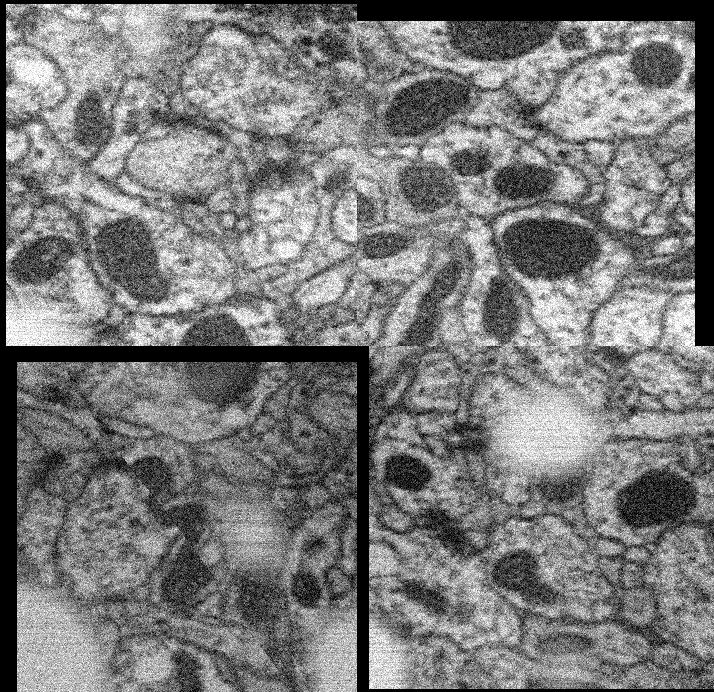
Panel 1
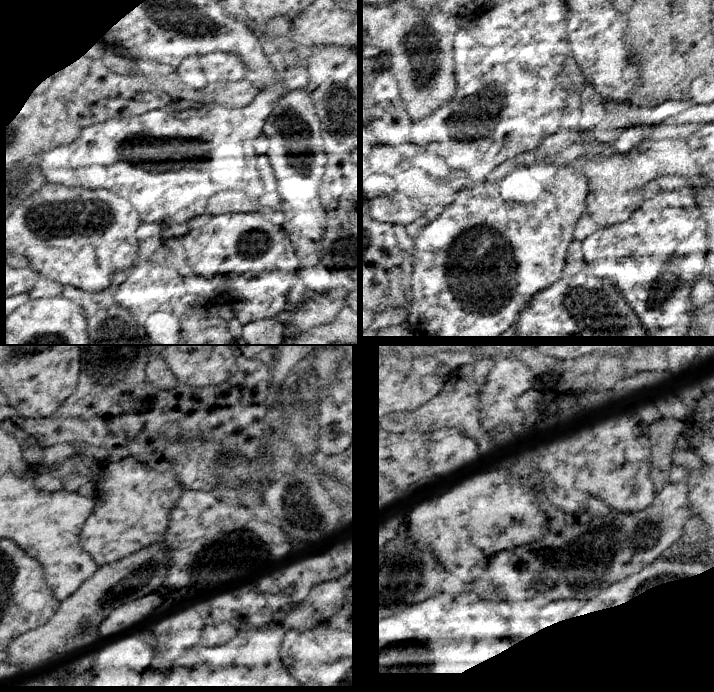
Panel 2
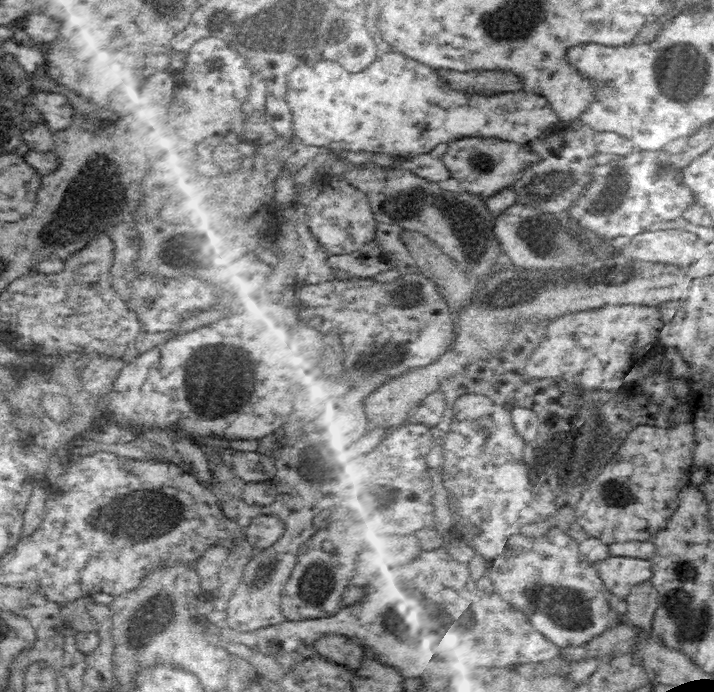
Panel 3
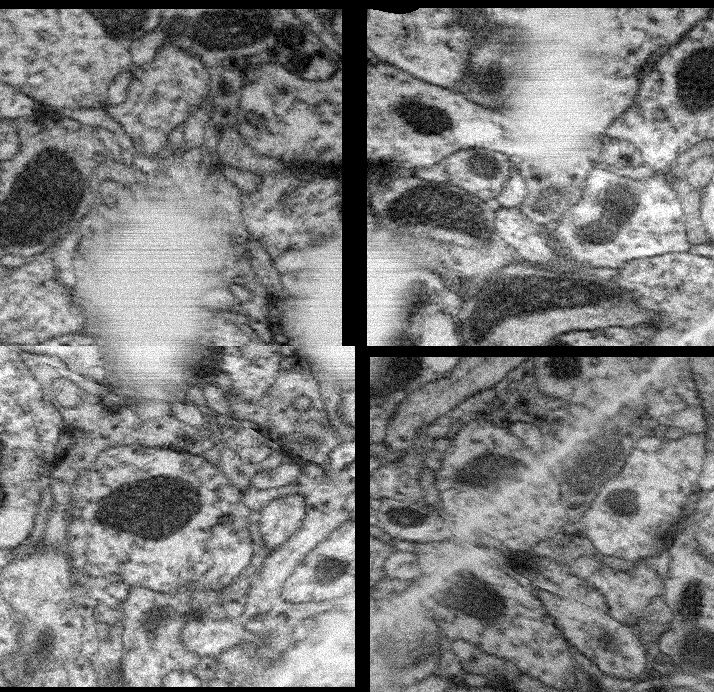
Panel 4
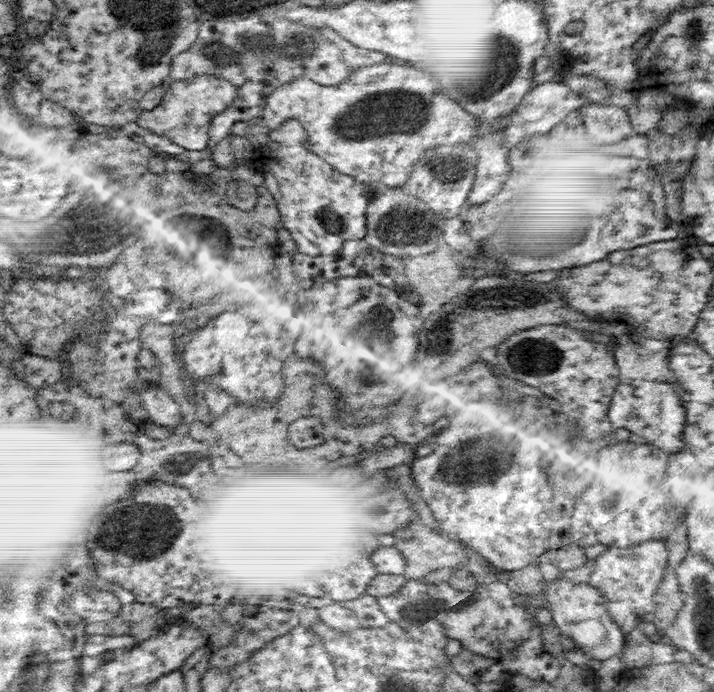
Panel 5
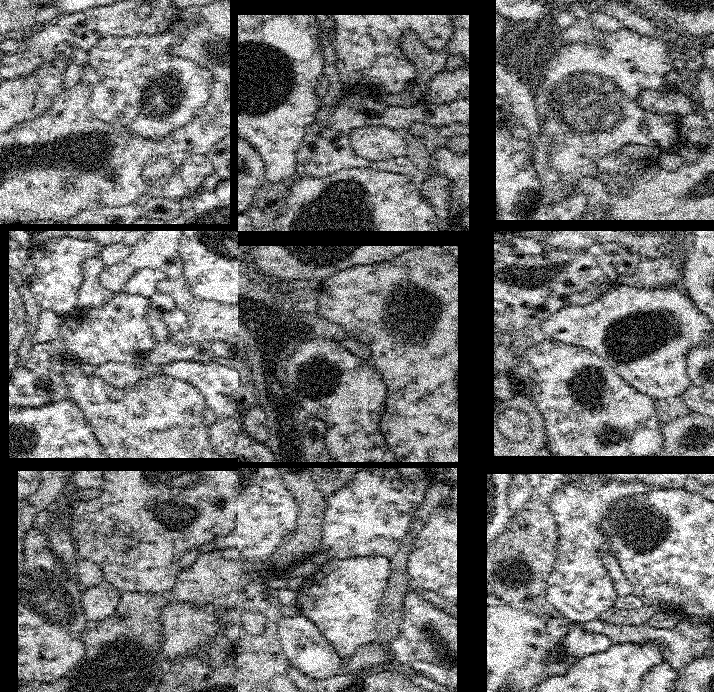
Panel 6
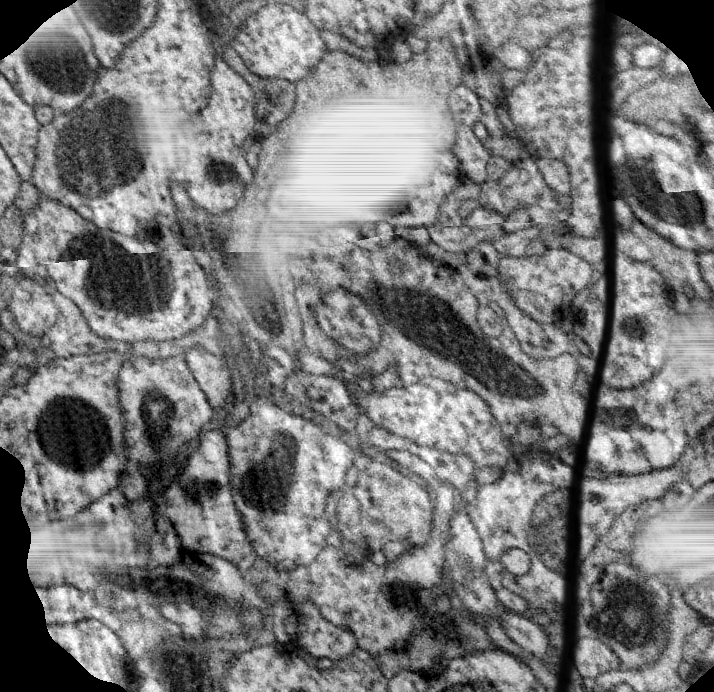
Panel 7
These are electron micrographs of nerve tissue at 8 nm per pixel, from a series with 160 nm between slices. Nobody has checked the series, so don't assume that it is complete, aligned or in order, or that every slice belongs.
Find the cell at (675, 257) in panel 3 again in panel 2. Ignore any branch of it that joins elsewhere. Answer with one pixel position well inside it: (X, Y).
(128, 614)

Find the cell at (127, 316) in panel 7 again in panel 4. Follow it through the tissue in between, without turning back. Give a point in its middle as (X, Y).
(621, 220)

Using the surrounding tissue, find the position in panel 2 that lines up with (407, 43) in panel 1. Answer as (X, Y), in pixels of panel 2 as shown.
(460, 614)

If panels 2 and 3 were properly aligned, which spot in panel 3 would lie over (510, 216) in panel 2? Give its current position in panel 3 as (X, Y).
(165, 410)

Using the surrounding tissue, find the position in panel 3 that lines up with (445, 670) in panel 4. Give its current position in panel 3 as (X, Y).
(422, 691)

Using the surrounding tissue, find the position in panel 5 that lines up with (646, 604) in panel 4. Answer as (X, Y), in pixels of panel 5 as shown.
(656, 593)

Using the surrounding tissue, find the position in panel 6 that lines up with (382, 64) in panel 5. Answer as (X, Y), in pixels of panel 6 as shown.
(654, 277)

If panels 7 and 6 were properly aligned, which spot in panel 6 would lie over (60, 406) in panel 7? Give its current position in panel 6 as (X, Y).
(285, 88)

